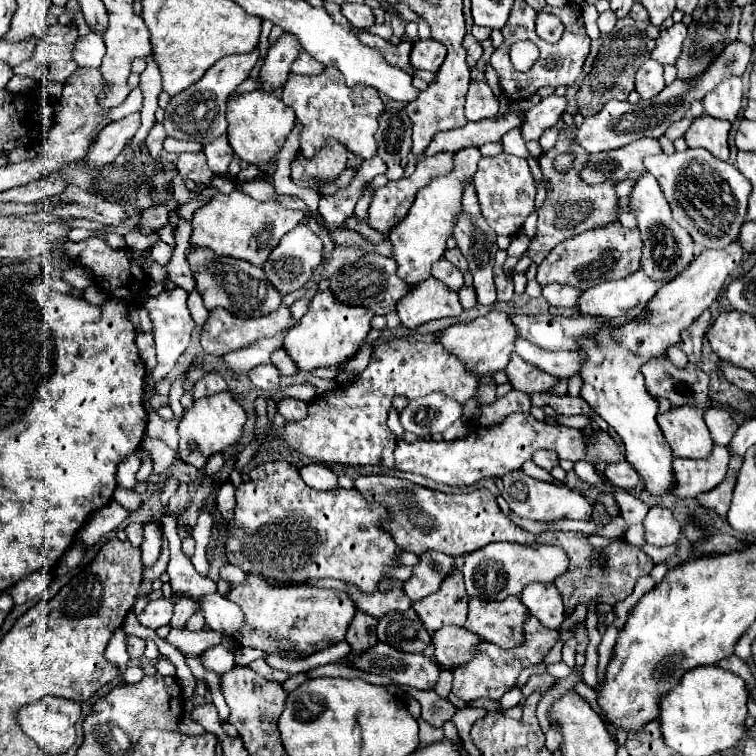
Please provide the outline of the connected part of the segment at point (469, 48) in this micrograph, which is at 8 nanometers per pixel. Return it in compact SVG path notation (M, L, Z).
M466 34L464 36L464 48L468 52L468 66L474 68L476 62L480 60L480 56L482 56L482 46L480 46L480 42L472 34Z

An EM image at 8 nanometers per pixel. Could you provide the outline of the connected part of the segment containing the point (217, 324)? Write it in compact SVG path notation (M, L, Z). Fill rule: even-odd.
M280 306L278 310L274 310L272 314L268 316L260 316L260 318L236 318L234 314L230 314L228 310L212 310L210 312L210 318L206 322L206 326L202 328L202 338L200 338L200 344L204 348L206 354L228 354L228 352L234 352L238 348L244 348L248 344L252 344L254 340L258 338L270 338L270 336L276 336L288 328L294 326L294 320L292 320L292 312L288 306Z

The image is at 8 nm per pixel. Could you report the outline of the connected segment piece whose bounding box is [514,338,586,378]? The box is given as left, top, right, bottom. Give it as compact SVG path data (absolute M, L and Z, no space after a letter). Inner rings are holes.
M516 340L514 352L518 356L522 356L526 362L532 362L534 366L538 366L540 370L546 370L548 374L556 376L556 378L570 378L576 376L582 368L582 364L586 362L586 354L582 350L542 350L536 344L528 342L528 340Z

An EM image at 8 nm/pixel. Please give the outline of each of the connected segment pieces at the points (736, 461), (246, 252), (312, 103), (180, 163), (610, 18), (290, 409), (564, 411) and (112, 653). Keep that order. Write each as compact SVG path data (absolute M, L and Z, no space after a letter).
M730 452L730 466L728 466L726 478L716 488L712 488L712 490L708 490L708 492L704 492L704 494L698 496L700 506L704 506L706 510L714 510L720 516L726 516L730 500L732 500L732 490L736 486L740 464L742 464L742 456Z
M240 190L230 194L216 194L208 204L200 206L192 218L192 248L210 248L214 254L248 260L262 266L270 252L278 246L282 236L302 222L304 214L288 210L278 202L256 202Z
M328 68L320 76L290 74L288 82L282 86L282 102L288 104L304 124L300 134L300 150L304 156L312 158L328 138L340 142L348 152L360 158L372 158L376 154L374 132L378 130L378 116L384 112L384 104L378 90L372 90L372 86L348 88L340 72Z
M184 152L176 160L176 168L180 170L180 176L184 180L190 180L194 184L204 184L206 188L212 186L212 170L206 164L204 152Z
M606 10L598 16L598 28L602 34L610 32L614 28L614 24L616 24L616 14L612 14L612 10Z
M284 398L278 402L278 412L288 420L288 422L294 422L294 420L302 420L306 416L306 408L308 404L306 402L300 402L296 398Z
M528 394L530 396L530 402L532 406L538 406L538 408L552 408L556 414L562 414L562 416L576 416L576 414L590 414L590 406L588 402L584 402L582 396L558 396L558 394Z
M120 628L116 630L116 634L112 634L108 646L106 646L106 658L114 664L118 664L120 668L126 666L126 662L130 660L128 652L126 652L126 632Z

